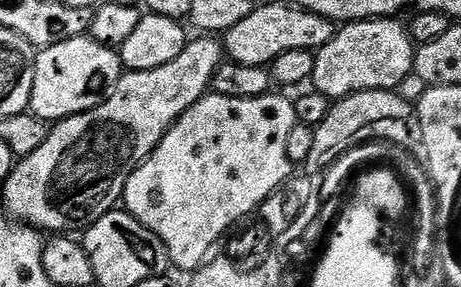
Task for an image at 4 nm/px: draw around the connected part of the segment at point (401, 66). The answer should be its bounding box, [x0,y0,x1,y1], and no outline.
[312,17,416,100]

